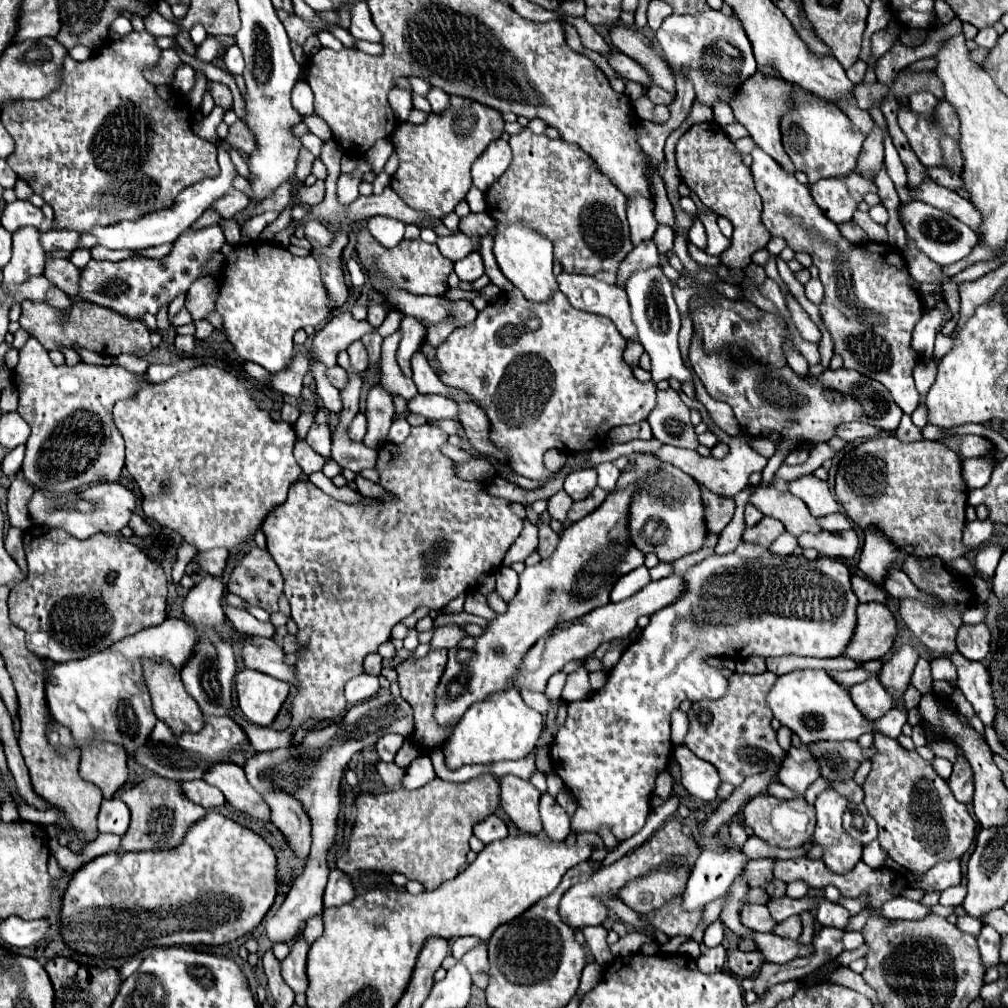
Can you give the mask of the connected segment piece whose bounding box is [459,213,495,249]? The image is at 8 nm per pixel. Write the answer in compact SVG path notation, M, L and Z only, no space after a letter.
M469 213L467 217L459 219L459 231L473 239L475 249L477 249L477 239L487 235L491 227L495 227L495 221L489 213Z

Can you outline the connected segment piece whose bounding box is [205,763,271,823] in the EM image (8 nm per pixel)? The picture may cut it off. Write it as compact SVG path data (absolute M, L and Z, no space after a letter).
M217 763L205 773L205 781L209 785L215 785L223 791L227 803L235 807L241 813L247 813L249 817L255 817L263 823L271 819L269 805L265 803L263 795L257 793L249 781L245 779L245 771L239 765L233 763Z

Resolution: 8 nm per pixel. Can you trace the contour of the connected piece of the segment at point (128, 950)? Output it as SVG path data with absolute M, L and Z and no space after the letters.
M209 811L173 851L113 851L83 865L61 899L59 933L69 949L97 959L127 959L147 947L225 945L251 933L277 895L277 859L273 849L253 831Z

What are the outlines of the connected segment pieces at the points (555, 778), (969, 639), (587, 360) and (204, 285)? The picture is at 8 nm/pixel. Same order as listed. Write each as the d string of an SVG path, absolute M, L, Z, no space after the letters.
M554 771L549 772L546 779L549 794L556 798L560 789L564 786L563 781Z
M985 623L961 625L957 631L957 649L971 661L983 661L991 649L991 633Z
M513 289L511 293L501 293L497 301L489 303L483 311L479 311L477 319L473 323L469 323L469 327L459 327L455 329L437 349L435 349L435 361L437 361L437 375L441 375L441 381L449 387L455 387L463 393L467 393L489 417L489 439L491 443L507 457L507 463L509 467L517 473L517 475L523 475L523 477L529 477L529 479L543 479L547 477L547 469L543 467L543 453L551 447L558 448L561 451L567 453L589 452L592 448L596 448L601 444L601 447L605 445L605 439L607 434L613 427L617 425L631 425L631 423L637 423L637 421L643 421L647 419L649 411L655 407L655 383L641 383L633 377L633 369L623 361L623 351L627 347L627 341L619 335L619 331L615 329L613 321L609 317L601 317L601 315L593 315L593 313L587 313L587 311L581 311L581 309L575 309L571 307L571 303L567 301L567 297L557 291L555 297L549 301L549 303L533 303L533 301L527 301L519 289Z
M201 277L197 279L189 293L187 293L187 301L185 307L191 313L193 321L197 319L205 319L209 313L215 311L215 301L217 301L217 281L213 277Z

